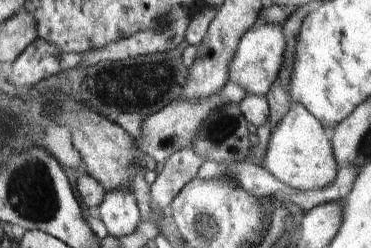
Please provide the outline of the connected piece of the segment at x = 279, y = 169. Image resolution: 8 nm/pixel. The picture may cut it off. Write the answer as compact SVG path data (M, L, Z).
M292 100L288 113L272 131L264 166L278 181L297 190L319 190L334 183L338 163L333 156L330 133L301 103Z

